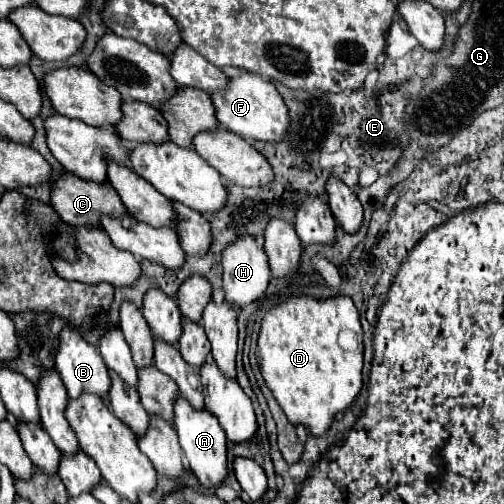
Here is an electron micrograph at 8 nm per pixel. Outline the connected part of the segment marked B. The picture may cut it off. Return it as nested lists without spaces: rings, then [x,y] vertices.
[[[63,330],[61,332],[61,344],[59,344],[57,354],[55,354],[55,368],[61,374],[61,380],[69,392],[69,398],[79,398],[81,394],[95,394],[103,402],[107,402],[109,390],[111,390],[109,370],[101,358],[99,350],[95,346],[87,344],[79,336],[79,332],[75,332],[75,330]]]

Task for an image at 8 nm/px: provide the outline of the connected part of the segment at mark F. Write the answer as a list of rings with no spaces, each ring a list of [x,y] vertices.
[[[241,72],[237,78],[231,78],[225,90],[215,90],[211,98],[217,110],[217,120],[221,128],[239,134],[247,142],[281,142],[291,130],[289,110],[281,94],[277,92],[275,84],[267,78]]]

